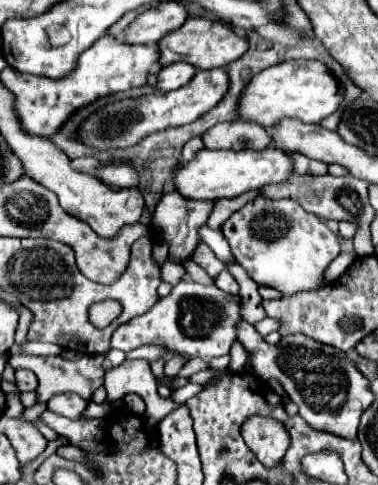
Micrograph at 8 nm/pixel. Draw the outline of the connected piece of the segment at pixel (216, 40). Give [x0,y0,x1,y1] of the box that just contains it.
[158,18,248,70]

